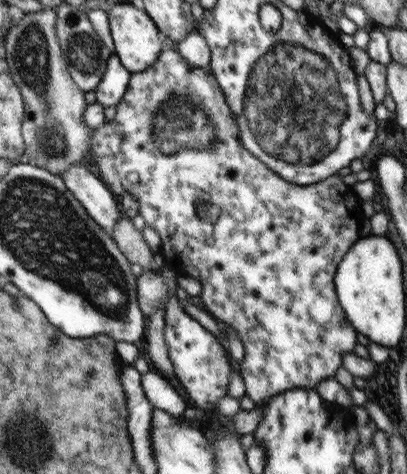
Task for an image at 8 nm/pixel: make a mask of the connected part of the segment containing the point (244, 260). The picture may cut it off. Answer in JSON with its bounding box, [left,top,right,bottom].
[90,49,364,403]

